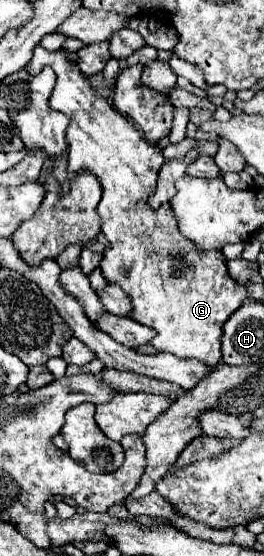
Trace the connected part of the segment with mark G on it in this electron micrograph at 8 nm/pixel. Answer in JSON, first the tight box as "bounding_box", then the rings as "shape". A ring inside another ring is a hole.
{"bounding_box":[27,45,247,367],"shape":[[[35,45],[35,55],[27,65],[27,71],[31,75],[37,75],[45,65],[51,65],[57,75],[55,89],[49,97],[49,107],[71,117],[71,125],[67,127],[67,177],[77,175],[77,171],[81,169],[89,169],[99,179],[103,189],[103,197],[99,203],[101,231],[105,239],[111,243],[111,247],[105,249],[101,261],[101,271],[105,279],[109,283],[117,283],[133,299],[131,319],[157,331],[149,345],[153,345],[159,351],[179,353],[181,359],[201,359],[205,365],[215,367],[221,359],[223,323],[243,305],[247,289],[229,277],[227,261],[219,249],[199,251],[191,239],[181,235],[175,213],[169,203],[163,203],[159,209],[151,209],[147,205],[147,199],[153,195],[157,185],[157,173],[165,161],[161,149],[153,143],[147,143],[141,131],[137,131],[131,121],[127,121],[119,111],[115,111],[115,107],[91,87],[91,83],[79,71],[77,63],[65,57],[63,49],[47,51],[43,49],[43,45]]]}

